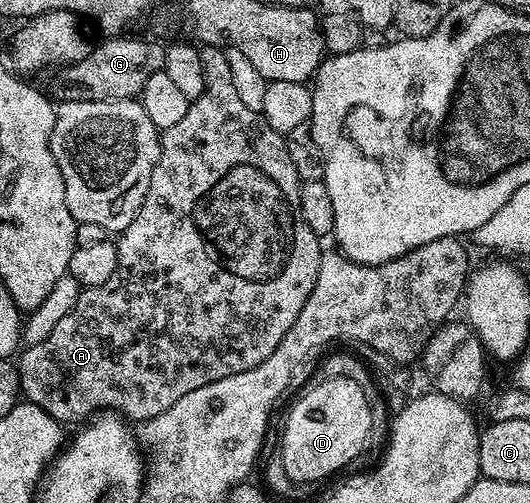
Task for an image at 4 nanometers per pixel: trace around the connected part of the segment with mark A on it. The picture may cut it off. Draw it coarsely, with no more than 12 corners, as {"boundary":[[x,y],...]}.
{"boundary":[[224,47],[115,274],[16,361],[59,421],[271,358],[315,287],[286,137]]}

